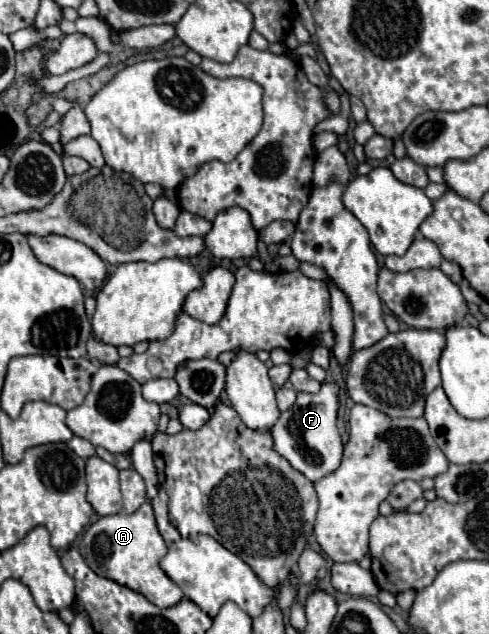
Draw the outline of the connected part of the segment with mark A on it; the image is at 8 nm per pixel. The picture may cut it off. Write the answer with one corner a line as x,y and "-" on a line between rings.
148,501
136,513
106,515
92,523
82,535
80,553
94,573
142,593
156,607
172,607
184,597
182,589
158,565
166,555
166,543
156,529
154,511

